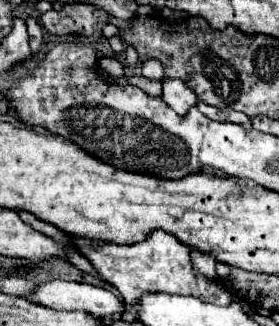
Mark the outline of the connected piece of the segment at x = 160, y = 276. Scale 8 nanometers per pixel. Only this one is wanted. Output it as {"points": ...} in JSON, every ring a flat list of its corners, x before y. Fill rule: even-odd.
{"points":[[157,230,151,232,141,244,111,244,103,240,91,240,91,238,79,238,71,236,75,246,81,250,81,254,93,264,93,268,99,272,99,276,115,286,123,300,129,304,135,304,143,292,167,292,167,294,187,294,197,296,201,300,207,300,211,304,227,306,231,304,231,292,223,288,223,284,217,284,217,280,207,280,203,276,197,276,191,268,189,258,189,246,181,244,175,236]]}

